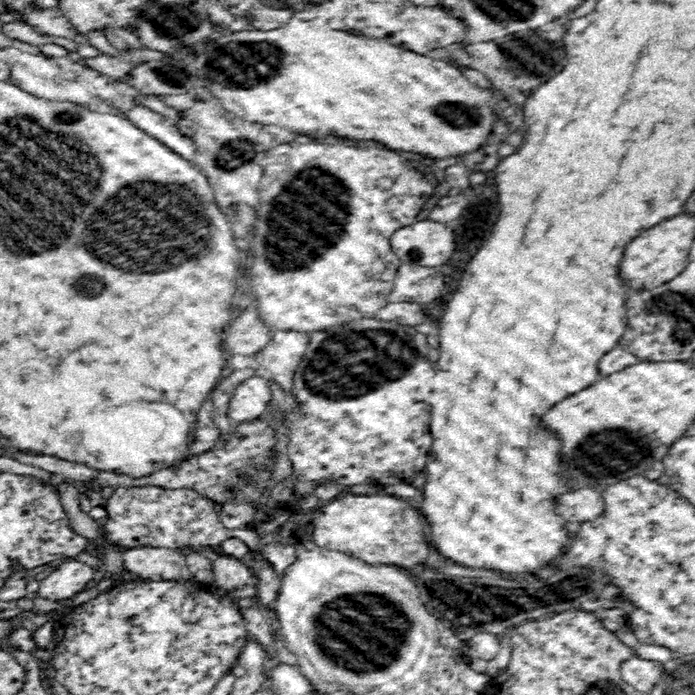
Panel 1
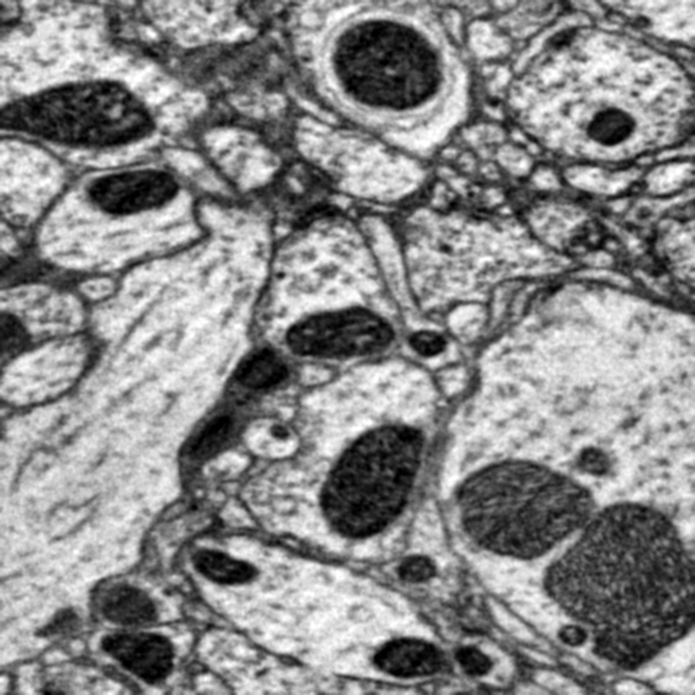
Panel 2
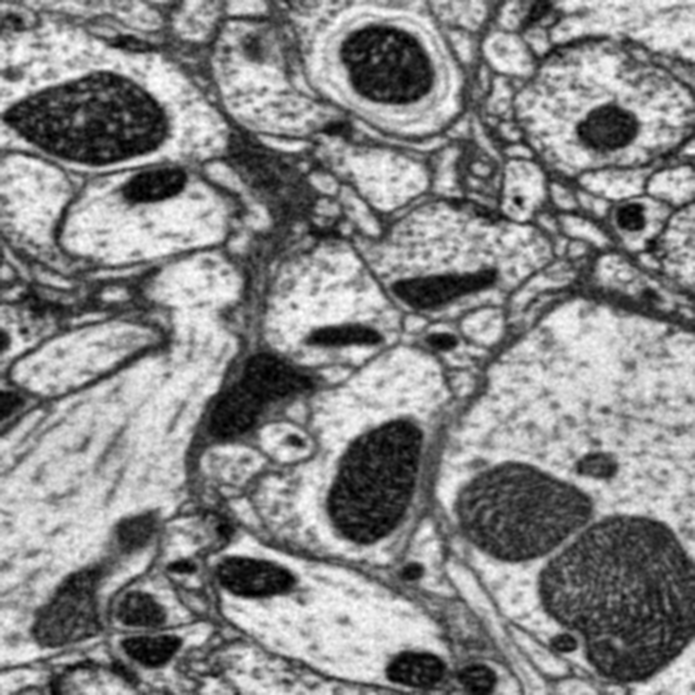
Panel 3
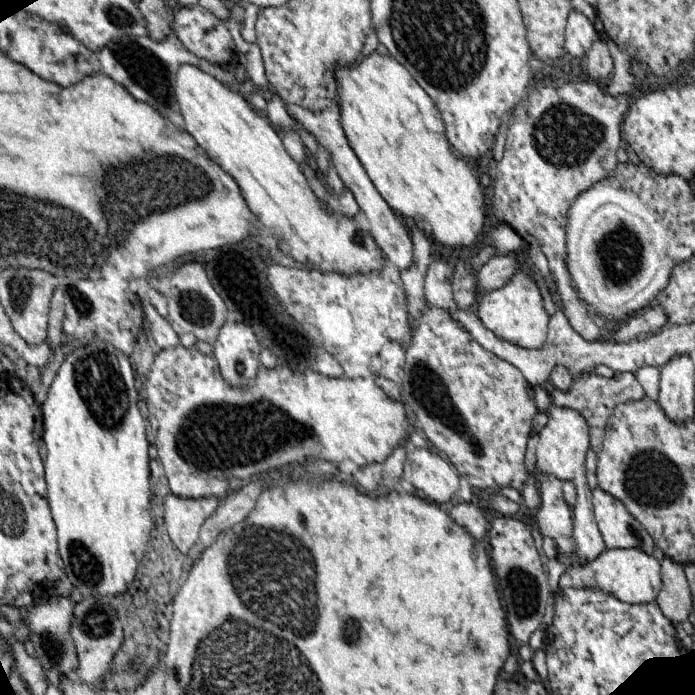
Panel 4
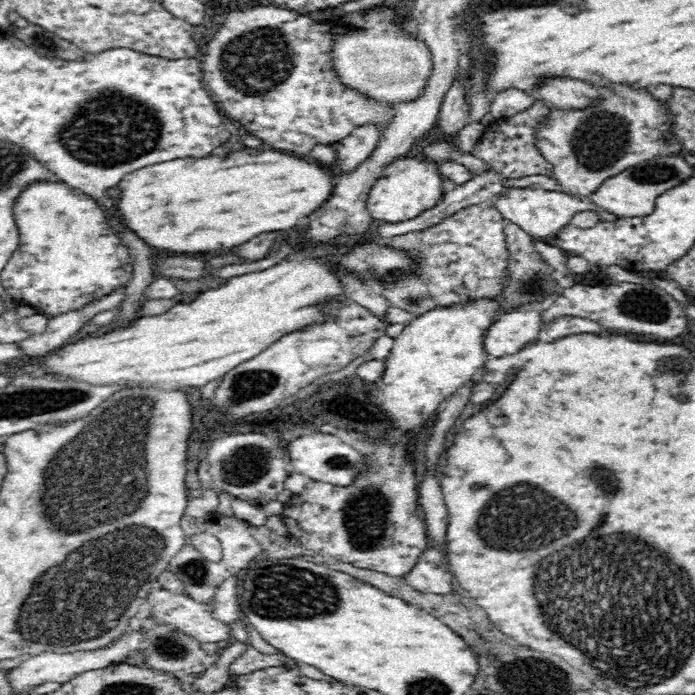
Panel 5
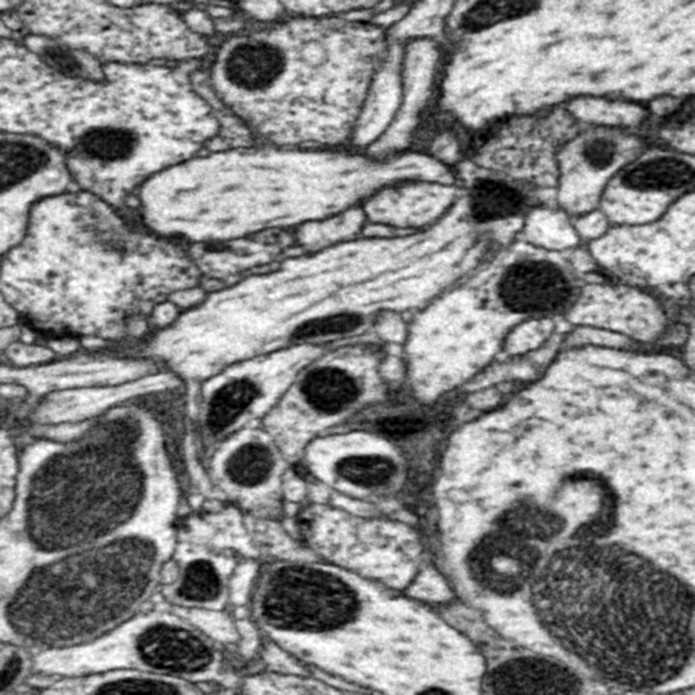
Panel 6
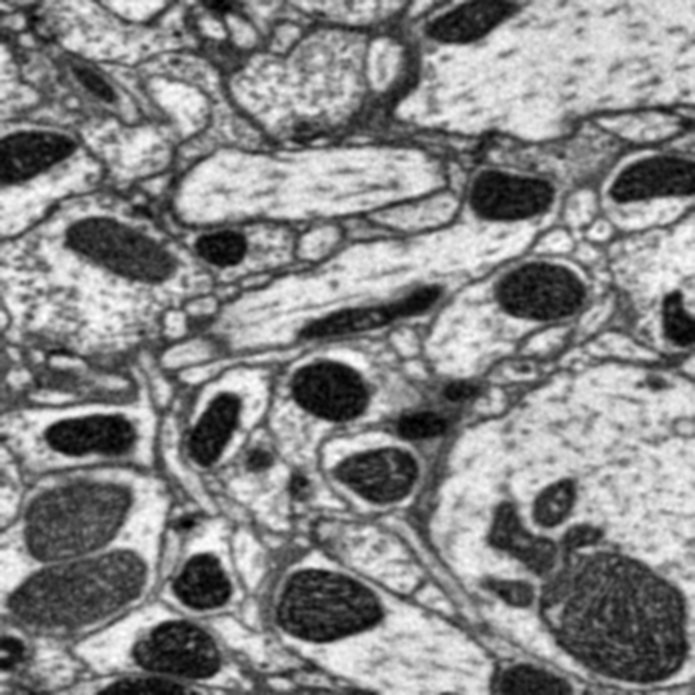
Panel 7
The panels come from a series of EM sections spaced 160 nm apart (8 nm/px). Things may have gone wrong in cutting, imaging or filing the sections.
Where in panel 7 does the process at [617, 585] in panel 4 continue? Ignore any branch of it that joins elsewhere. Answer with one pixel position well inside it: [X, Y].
[669, 274]

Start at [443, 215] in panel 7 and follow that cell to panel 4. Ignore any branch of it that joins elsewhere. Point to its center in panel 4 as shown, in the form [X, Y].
[515, 313]

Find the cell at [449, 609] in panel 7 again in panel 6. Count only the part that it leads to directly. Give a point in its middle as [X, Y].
[429, 587]

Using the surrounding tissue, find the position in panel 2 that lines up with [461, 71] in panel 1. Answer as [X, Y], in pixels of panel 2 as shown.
[185, 598]

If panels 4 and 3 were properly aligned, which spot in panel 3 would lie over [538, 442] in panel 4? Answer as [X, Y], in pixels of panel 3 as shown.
[518, 220]

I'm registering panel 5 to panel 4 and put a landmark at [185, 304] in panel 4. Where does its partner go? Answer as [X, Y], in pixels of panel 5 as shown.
[236, 473]

